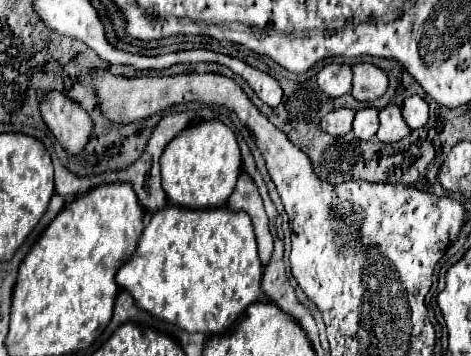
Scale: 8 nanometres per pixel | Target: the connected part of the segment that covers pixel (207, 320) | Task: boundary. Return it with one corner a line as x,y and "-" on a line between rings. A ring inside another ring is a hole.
166,205
164,209
160,209
154,215
150,215
150,221
148,221
148,225
146,225
146,229
142,233
142,239
140,239
140,243
136,247
136,255
132,255
130,263
124,263
124,267
120,267
120,271
116,273
116,283
134,297
134,303
140,309
148,311
156,319
162,319
166,323
172,323
172,325
188,331
188,333
224,333
224,331
228,331
228,327
236,325
236,319
240,319
240,315
246,311
248,305
264,299
264,293
260,289
260,283
262,283
262,263
258,259
256,237
254,237
254,227
252,227
250,215
244,213
244,211
234,213
228,207
186,209
186,207
178,207
178,205

